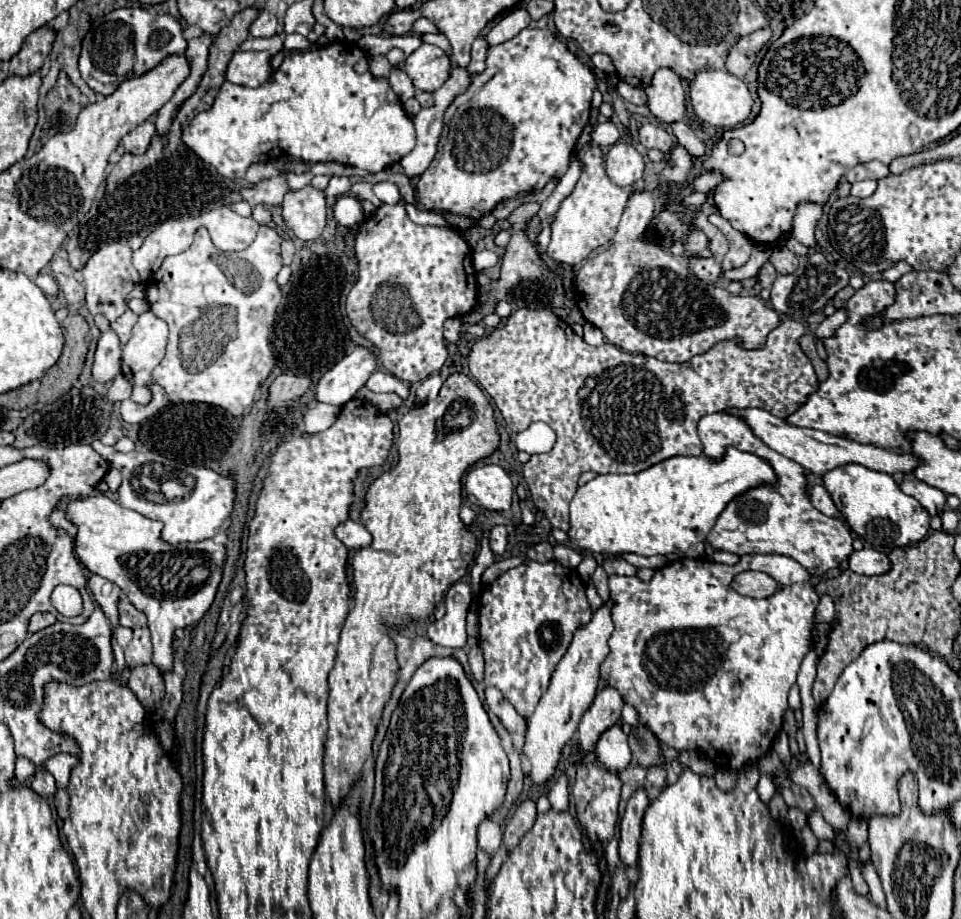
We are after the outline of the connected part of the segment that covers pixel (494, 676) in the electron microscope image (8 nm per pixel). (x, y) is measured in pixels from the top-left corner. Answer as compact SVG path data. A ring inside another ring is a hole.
M525 561L523 565L509 569L501 577L497 577L479 597L479 645L485 653L483 683L497 687L503 693L503 697L515 707L515 711L529 719L541 695L547 691L551 675L573 639L573 631L585 625L591 617L593 611L585 597L585 583L573 569L567 569L557 561Z

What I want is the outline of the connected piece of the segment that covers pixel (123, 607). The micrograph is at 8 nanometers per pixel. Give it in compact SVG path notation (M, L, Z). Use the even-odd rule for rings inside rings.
M121 597L119 599L119 625L135 629L135 627L143 627L145 623L147 623L147 617L143 617L143 613L139 613L139 609L131 605L131 601Z

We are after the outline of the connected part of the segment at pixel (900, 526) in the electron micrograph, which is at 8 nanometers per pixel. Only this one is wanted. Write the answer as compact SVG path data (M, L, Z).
M843 465L827 471L823 475L823 485L847 525L879 551L917 543L929 533L929 513L919 505L919 501L905 495L887 473L871 471L863 465Z

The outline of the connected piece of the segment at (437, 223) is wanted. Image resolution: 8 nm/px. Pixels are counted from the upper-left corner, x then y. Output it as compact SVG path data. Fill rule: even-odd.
M410 204L410 212L407 212L409 219L417 225L433 225L433 227L449 227L449 223L445 221L443 215L433 212L424 212L418 210L414 205Z

